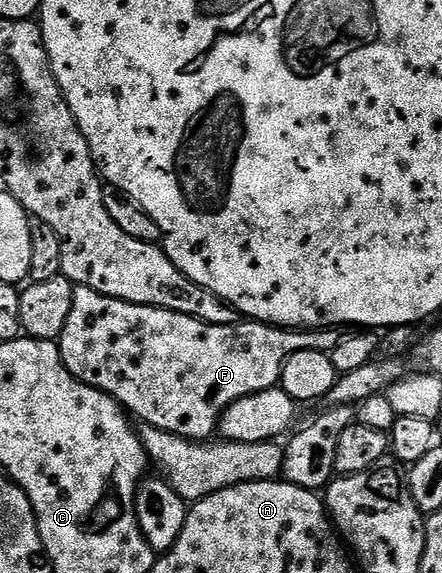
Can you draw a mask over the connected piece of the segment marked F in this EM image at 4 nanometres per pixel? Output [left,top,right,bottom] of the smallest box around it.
[58,286,341,440]

